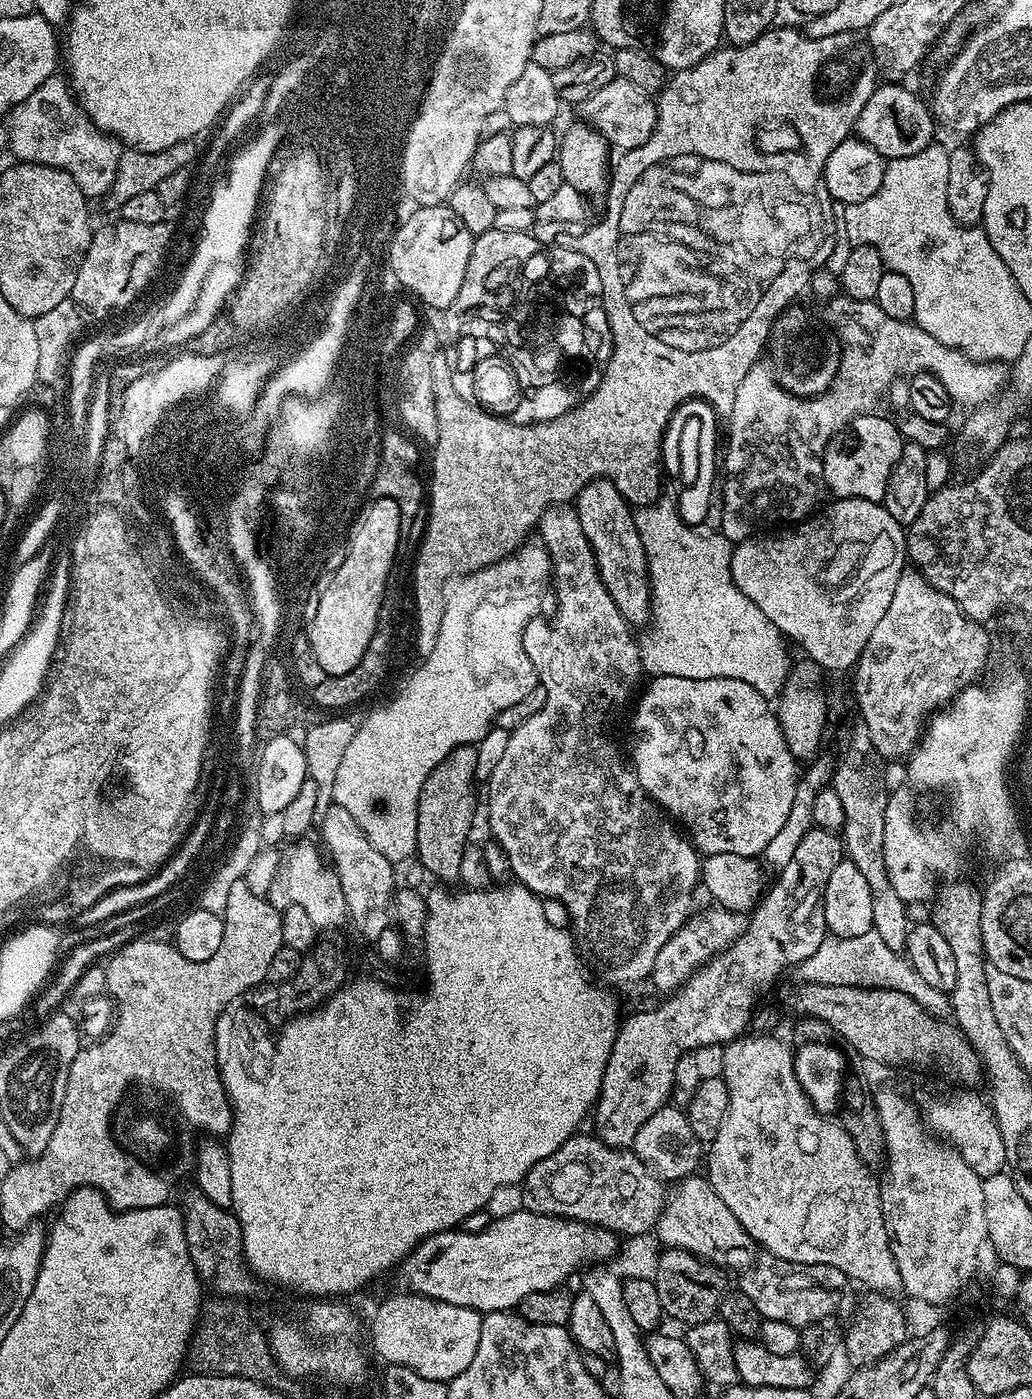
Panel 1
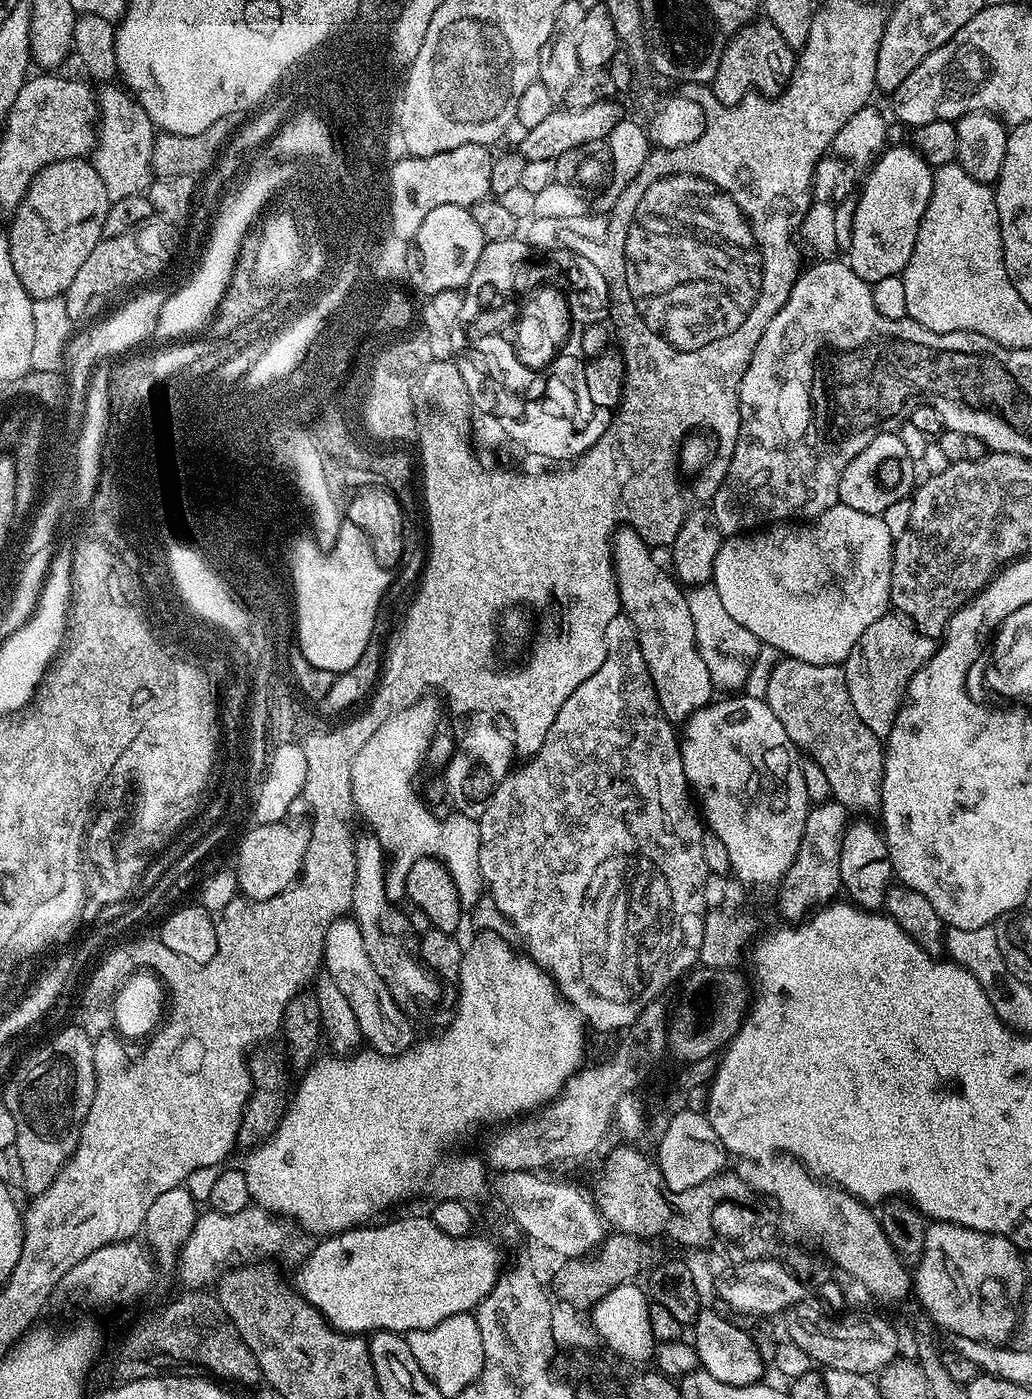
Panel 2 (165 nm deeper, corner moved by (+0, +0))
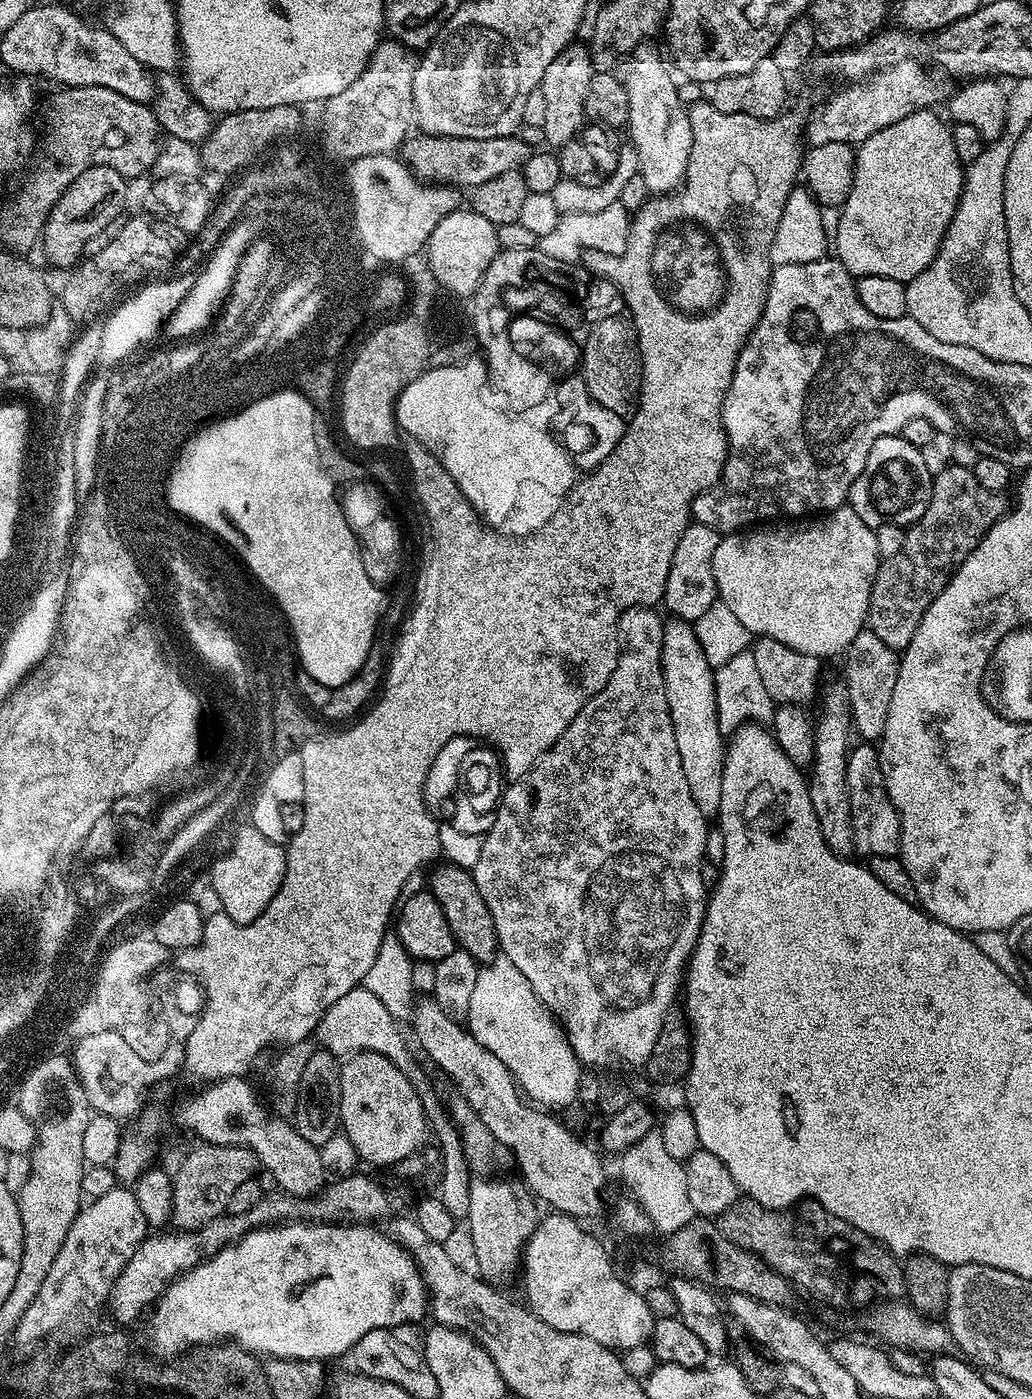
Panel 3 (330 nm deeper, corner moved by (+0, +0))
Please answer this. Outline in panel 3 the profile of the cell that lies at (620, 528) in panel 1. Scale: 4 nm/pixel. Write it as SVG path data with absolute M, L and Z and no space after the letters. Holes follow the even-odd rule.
M665 619L660 661L670 722L674 726L674 743L678 746L678 758L682 758L682 771L690 785L690 795L706 818L715 817L722 802L726 736L718 722L716 674L710 662L706 662L702 642L698 642L695 627L689 621Z

